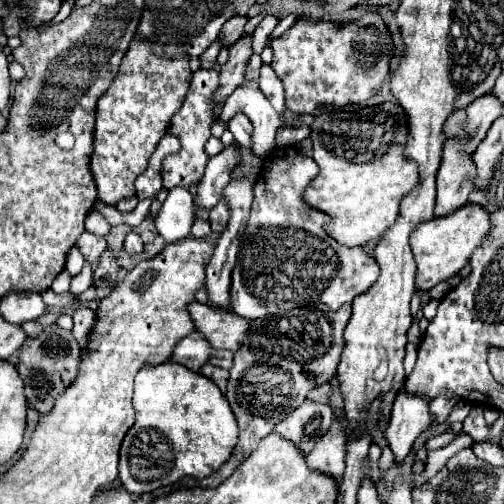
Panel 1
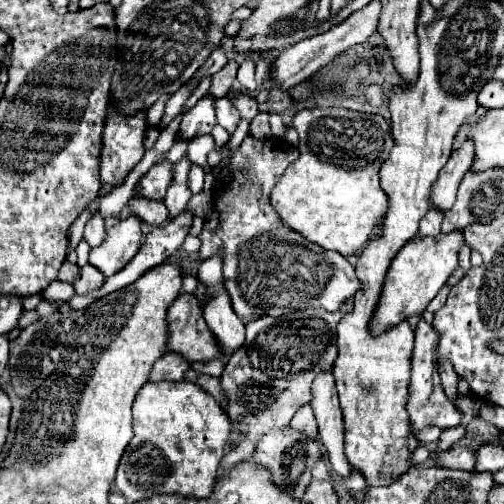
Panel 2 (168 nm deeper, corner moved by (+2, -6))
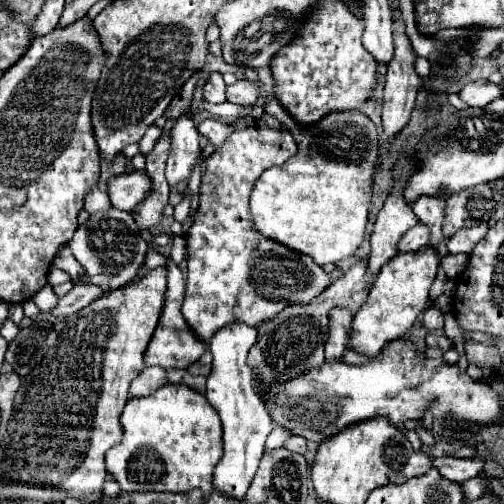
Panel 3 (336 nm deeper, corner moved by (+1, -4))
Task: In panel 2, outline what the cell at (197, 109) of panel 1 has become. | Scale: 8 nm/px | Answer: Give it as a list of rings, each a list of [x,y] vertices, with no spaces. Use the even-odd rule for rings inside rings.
[[[163,160],[151,166],[151,170],[139,180],[141,196],[151,200],[163,200],[169,182],[173,182],[173,164],[169,160]]]

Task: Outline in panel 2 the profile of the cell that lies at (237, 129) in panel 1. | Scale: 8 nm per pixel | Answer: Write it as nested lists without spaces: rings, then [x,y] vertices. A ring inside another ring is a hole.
[[[219,98],[217,102],[215,102],[215,112],[217,112],[217,122],[229,132],[229,134],[233,134],[235,130],[237,130],[237,124],[241,122],[241,116],[239,116],[239,112],[237,112],[237,108],[229,102],[229,98]]]

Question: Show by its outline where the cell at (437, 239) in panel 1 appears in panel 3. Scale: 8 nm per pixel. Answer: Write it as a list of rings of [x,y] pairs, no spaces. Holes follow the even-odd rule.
[[[424,246],[416,252],[406,252],[394,256],[394,260],[382,266],[376,282],[370,288],[366,304],[358,308],[350,328],[350,350],[374,358],[386,346],[386,342],[404,336],[416,318],[424,312],[428,304],[428,292],[438,272],[438,254],[436,250]]]

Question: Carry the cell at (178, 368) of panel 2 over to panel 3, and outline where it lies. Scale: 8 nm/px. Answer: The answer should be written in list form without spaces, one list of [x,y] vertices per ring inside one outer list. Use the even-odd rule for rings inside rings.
[[[144,368],[136,380],[130,384],[130,392],[128,398],[142,398],[142,396],[150,396],[154,390],[158,390],[160,386],[166,384],[166,370],[164,368]]]

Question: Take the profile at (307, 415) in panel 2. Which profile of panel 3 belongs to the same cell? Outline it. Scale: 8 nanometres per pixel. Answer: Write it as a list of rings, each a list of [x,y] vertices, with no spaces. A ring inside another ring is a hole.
[[[276,426],[274,430],[272,430],[272,434],[268,436],[268,440],[266,440],[266,444],[264,444],[264,452],[268,452],[268,450],[274,450],[274,448],[280,448],[288,438],[290,438],[292,434],[288,432],[288,430],[284,430],[282,426]]]

